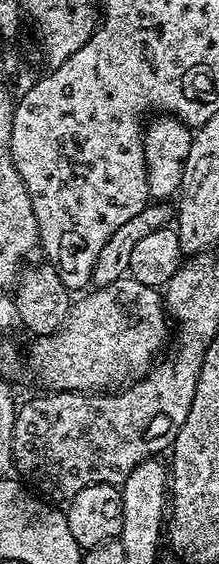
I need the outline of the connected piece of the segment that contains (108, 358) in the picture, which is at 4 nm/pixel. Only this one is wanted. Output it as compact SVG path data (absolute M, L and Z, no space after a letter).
M129 275L103 289L95 288L93 292L87 292L83 301L73 302L70 316L58 332L47 337L35 336L31 340L30 373L40 384L47 385L47 390L106 391L146 376L155 364L154 352L158 345L154 341L162 341L166 337L167 314L164 312L163 298Z

